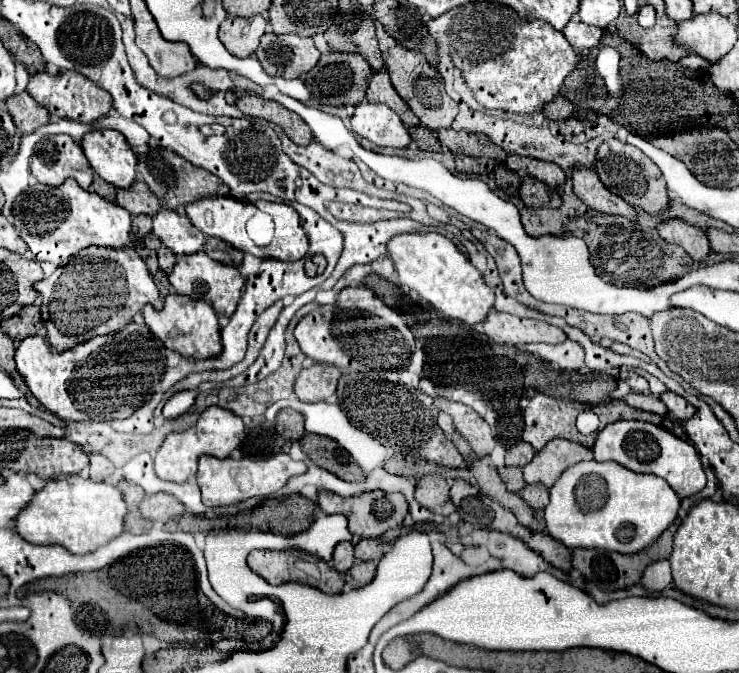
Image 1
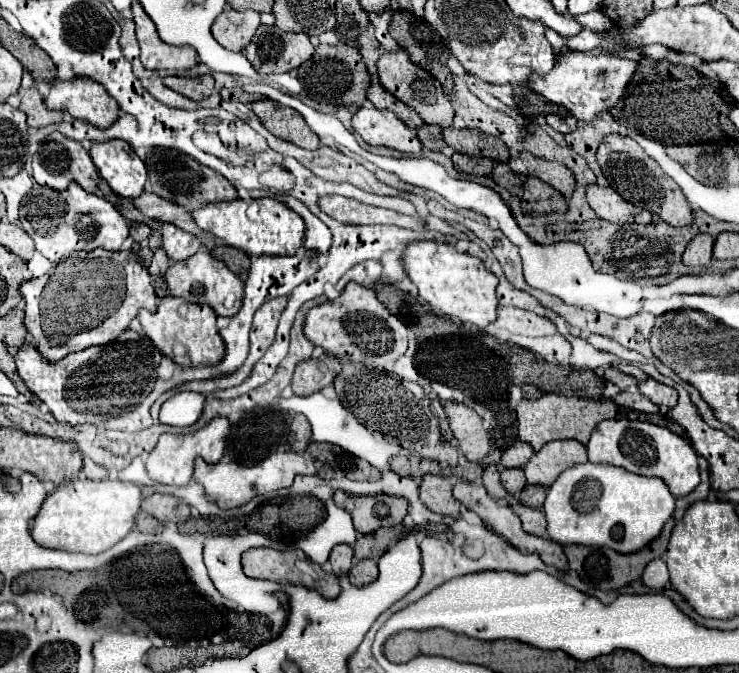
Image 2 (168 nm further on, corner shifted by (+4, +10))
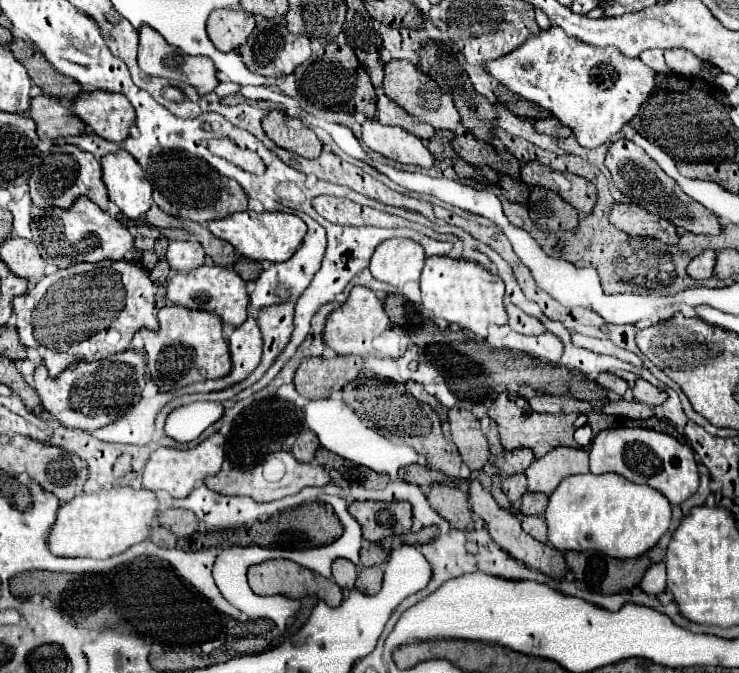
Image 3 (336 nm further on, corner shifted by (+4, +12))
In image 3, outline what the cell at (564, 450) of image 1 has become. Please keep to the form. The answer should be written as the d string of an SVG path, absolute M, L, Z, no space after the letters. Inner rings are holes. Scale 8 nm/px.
M553 448L543 458L533 460L525 470L529 480L529 492L551 494L559 482L571 474L589 472L589 456L583 448Z

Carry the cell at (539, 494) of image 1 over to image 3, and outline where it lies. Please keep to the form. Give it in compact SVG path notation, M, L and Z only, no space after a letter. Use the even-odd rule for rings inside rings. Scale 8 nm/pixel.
M527 492L523 498L521 498L521 512L525 514L525 516L541 516L543 512L545 512L545 508L547 508L547 498L549 496L545 496L545 494L541 494L541 492Z

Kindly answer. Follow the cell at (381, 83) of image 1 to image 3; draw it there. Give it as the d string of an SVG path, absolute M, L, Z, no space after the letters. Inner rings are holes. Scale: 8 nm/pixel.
M381 90L377 92L377 120L381 124L401 126L407 132L411 132L411 134L415 134L417 138L423 138L423 140L429 140L433 136L433 132L435 132L433 126L419 122L415 116L405 112L399 104L389 100Z

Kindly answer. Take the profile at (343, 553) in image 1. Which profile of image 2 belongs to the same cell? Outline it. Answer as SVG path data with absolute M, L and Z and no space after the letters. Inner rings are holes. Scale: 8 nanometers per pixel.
M339 544L331 550L331 556L329 556L329 564L331 564L331 570L335 576L343 576L351 570L351 564L353 564L353 548L347 546L347 544Z

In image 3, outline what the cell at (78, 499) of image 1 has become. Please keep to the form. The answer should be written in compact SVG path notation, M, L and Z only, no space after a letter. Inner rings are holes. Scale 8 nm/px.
M117 486L99 494L83 492L71 502L61 504L47 544L55 556L109 558L149 538L149 528L155 524L155 514L157 498L145 488L133 490L131 486Z

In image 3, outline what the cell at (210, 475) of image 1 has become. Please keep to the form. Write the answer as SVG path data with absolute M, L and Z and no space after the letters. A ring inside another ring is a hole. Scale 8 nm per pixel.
M273 452L271 456L273 456L275 470L273 468L265 470L265 464L261 464L261 466L255 468L255 474L253 472L231 470L231 472L219 472L217 476L207 476L203 482L205 482L207 488L211 488L215 492L221 492L221 494L249 496L255 502L267 502L267 500L277 500L277 498L289 496L289 494L297 494L305 486L323 486L331 480L329 472L325 468L321 468L319 464L313 464L313 462L307 462L307 464L297 462L291 452Z

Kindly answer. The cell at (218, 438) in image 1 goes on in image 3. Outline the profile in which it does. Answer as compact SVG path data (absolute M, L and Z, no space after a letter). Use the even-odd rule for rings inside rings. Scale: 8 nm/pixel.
M215 432L211 434L205 442L187 448L187 450L179 450L179 448L157 448L149 462L145 464L143 470L143 486L147 490L167 490L171 496L175 498L185 498L197 484L203 482L205 476L213 476L221 470L223 464L223 444L225 444L225 436Z

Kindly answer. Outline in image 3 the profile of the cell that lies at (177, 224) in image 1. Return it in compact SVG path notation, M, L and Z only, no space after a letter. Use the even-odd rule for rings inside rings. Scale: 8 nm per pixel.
M185 240L185 242L169 242L167 248L167 262L177 272L189 272L201 266L205 260L205 252L201 244Z

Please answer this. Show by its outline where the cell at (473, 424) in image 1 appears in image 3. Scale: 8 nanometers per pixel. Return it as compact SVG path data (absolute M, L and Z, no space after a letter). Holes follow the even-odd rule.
M455 406L449 410L449 424L451 424L453 442L463 462L469 466L469 470L483 468L489 462L491 452L487 438L481 432L479 418L473 412Z

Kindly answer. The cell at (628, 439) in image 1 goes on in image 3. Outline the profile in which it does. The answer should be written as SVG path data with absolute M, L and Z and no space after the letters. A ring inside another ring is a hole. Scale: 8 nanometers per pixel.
M607 428L599 432L591 444L589 460L593 474L615 472L635 484L653 486L663 492L673 506L693 496L699 488L699 470L693 450L673 436L651 428Z

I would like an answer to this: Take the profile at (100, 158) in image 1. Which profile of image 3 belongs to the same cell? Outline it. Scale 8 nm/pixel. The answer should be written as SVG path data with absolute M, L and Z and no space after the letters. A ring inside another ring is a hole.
M125 150L107 154L101 158L103 182L109 190L109 200L131 218L141 220L151 208L151 184L145 178L139 162Z

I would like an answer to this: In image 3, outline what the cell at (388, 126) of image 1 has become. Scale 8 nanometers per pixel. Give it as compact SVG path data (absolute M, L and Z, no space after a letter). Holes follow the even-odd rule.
M367 118L363 122L363 142L371 150L391 160L397 160L403 164L415 164L423 168L433 166L433 156L421 138L409 134L399 126L381 124L377 118Z

